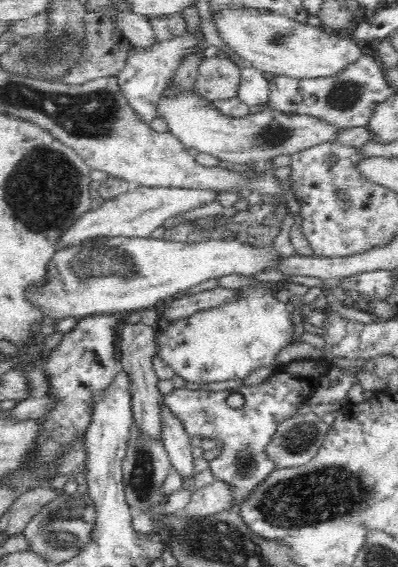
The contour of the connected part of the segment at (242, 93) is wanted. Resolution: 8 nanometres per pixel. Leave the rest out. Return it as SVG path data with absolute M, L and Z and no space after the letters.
M244 67L240 88L235 98L238 98L248 108L262 108L262 106L268 108L268 104L270 104L270 81L256 67Z

